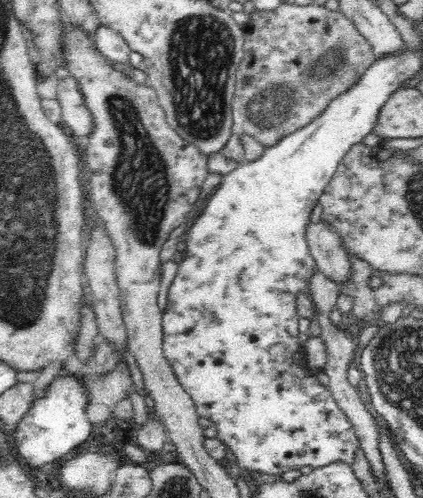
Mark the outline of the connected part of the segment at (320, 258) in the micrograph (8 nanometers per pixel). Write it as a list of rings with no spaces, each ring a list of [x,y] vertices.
[[[310,220],[303,235],[316,266],[336,284],[346,280],[349,260],[337,230],[328,221]]]

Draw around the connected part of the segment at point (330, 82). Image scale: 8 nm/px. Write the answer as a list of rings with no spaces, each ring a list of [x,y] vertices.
[[[287,1],[280,3],[273,9],[255,10],[252,16],[250,16],[250,20],[241,28],[244,32],[244,59],[237,70],[235,96],[231,108],[233,110],[233,124],[235,130],[241,135],[254,137],[265,147],[275,145],[283,136],[288,136],[295,130],[306,126],[311,120],[314,120],[314,117],[317,117],[322,112],[322,109],[332,98],[350,88],[351,84],[354,84],[362,72],[366,70],[366,67],[377,59],[369,40],[357,30],[354,21],[346,17],[345,13],[339,9],[330,10],[325,5],[316,5],[314,2],[311,5],[300,6]]]

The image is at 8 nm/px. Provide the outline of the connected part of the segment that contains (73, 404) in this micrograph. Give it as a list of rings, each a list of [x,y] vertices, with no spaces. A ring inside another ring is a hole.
[[[66,370],[62,371],[63,374],[58,374],[48,386],[46,396],[30,404],[30,410],[24,413],[14,428],[14,441],[10,441],[18,459],[32,470],[60,462],[60,458],[65,459],[76,453],[95,427],[86,413],[88,402],[81,380]]]

